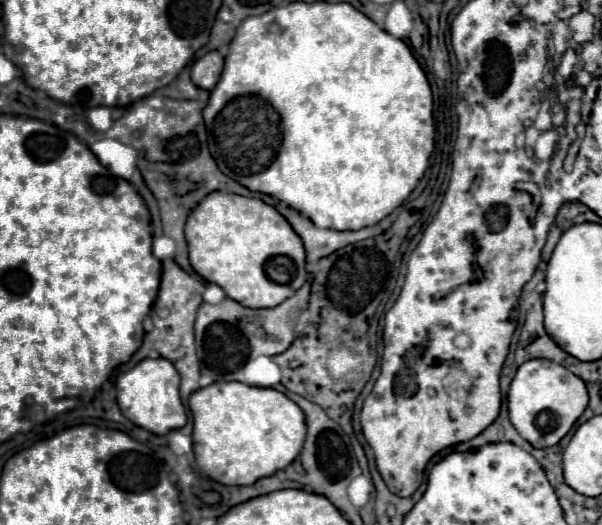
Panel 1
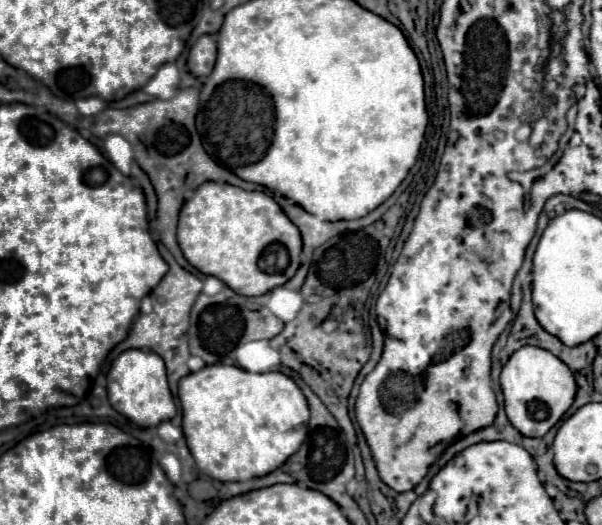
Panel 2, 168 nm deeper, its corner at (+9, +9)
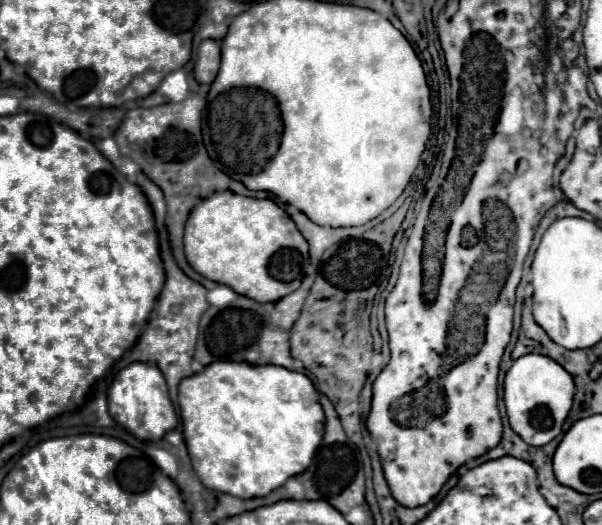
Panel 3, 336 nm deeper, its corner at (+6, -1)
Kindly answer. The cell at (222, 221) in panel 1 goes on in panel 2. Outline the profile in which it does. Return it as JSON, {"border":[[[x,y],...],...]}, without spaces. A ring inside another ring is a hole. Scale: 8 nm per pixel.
{"border":[[[205,182],[195,190],[193,198],[181,208],[177,242],[189,264],[207,276],[217,276],[241,296],[263,296],[265,292],[283,286],[289,278],[293,278],[301,264],[301,234],[297,232],[297,226],[281,212],[281,206],[263,192],[247,192],[231,184]]]}

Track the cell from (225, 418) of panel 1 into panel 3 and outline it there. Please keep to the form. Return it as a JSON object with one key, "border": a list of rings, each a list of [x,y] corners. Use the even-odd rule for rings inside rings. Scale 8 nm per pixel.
{"border":[[[212,362],[202,372],[184,378],[178,386],[178,406],[184,426],[184,440],[192,466],[202,484],[216,492],[226,492],[236,498],[266,496],[280,488],[288,478],[302,474],[324,436],[324,410],[314,398],[312,380],[302,374],[276,364],[248,364],[248,362]]]}

